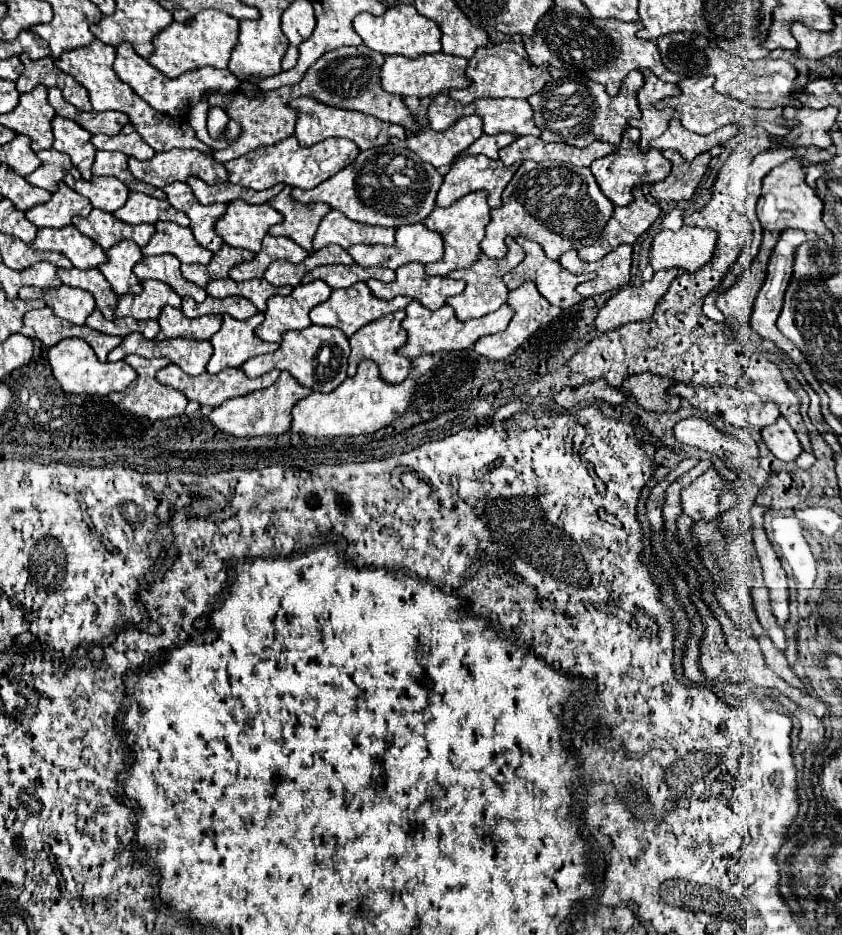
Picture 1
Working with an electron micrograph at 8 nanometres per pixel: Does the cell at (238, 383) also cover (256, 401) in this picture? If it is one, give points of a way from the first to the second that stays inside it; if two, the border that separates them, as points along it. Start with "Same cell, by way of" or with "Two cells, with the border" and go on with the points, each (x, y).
Two cells, with the border (221, 405), (223, 402), (226, 402), (231, 398), (251, 394), (251, 392), (263, 390), (263, 388), (269, 388), (269, 386), (272, 386), (276, 382)

